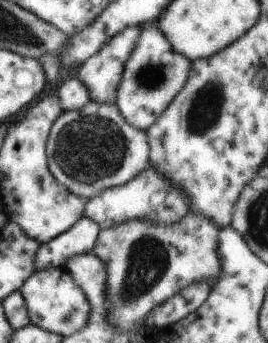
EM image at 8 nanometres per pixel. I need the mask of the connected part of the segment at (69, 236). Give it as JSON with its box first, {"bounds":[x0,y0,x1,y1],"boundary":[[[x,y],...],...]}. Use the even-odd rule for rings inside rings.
{"bounds":[36,217,100,271],"boundary":[[[81,217],[69,230],[53,240],[40,245],[36,252],[37,271],[48,266],[62,266],[75,255],[91,253],[94,249],[100,228],[90,218]]]}

